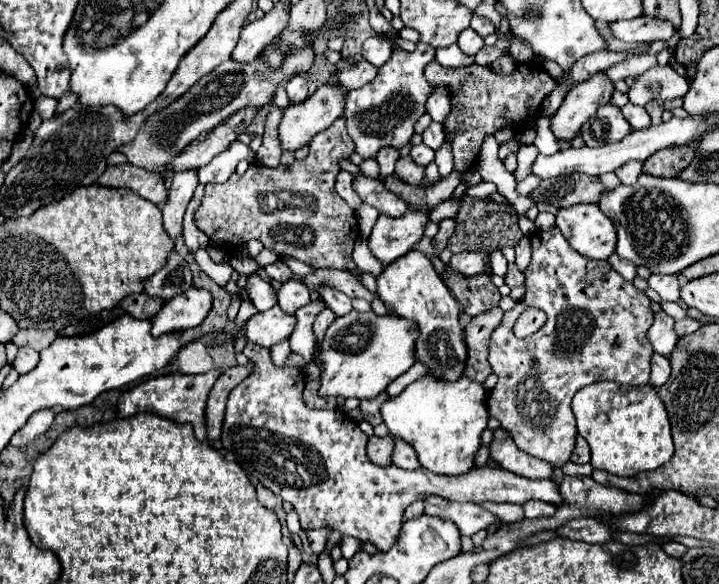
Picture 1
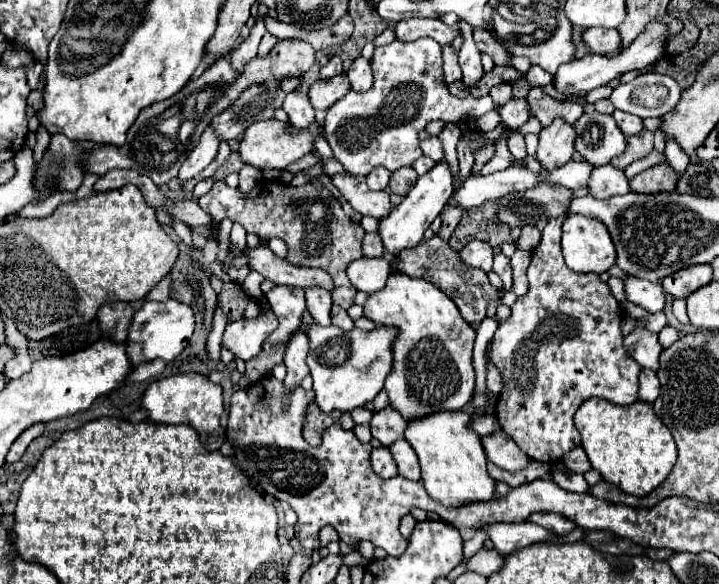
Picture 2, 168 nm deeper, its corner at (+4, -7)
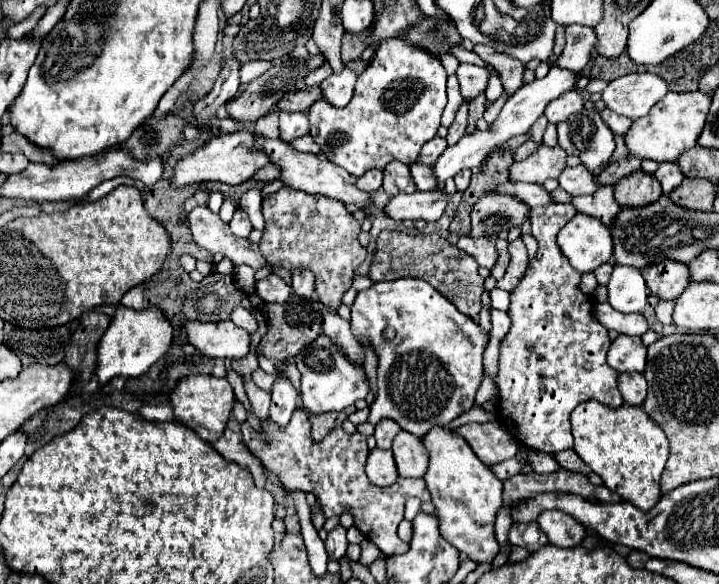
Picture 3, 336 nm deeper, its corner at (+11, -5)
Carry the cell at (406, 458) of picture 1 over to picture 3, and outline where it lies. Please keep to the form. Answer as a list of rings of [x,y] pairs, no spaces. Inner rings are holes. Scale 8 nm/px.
[[[399,432],[393,440],[391,450],[395,456],[399,476],[421,478],[425,474],[429,458],[427,458],[427,450],[421,444],[421,438],[417,438],[409,432]]]

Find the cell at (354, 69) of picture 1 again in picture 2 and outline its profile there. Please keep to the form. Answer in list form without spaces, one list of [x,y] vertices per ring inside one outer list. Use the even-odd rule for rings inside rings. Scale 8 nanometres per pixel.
[[[340,74],[340,76],[330,78],[330,80],[314,82],[310,86],[308,98],[316,110],[328,110],[328,106],[338,102],[346,92],[348,92],[348,82],[344,82],[344,76]]]

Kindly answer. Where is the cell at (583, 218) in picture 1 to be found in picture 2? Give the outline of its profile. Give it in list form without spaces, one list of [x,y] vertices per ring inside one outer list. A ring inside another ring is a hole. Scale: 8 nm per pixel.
[[[570,214],[562,226],[564,260],[574,272],[606,272],[616,264],[616,248],[608,228],[582,214]]]

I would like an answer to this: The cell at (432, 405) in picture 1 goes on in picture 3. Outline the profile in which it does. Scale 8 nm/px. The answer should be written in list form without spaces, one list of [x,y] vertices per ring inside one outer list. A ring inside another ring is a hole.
[[[433,428],[433,432],[427,432],[421,442],[429,452],[429,468],[423,480],[431,492],[443,538],[467,558],[475,562],[491,562],[499,554],[493,524],[495,514],[503,504],[503,482],[491,472],[489,466],[477,460],[475,452],[469,444],[465,444],[465,438],[457,436],[457,432],[451,432],[449,428]]]

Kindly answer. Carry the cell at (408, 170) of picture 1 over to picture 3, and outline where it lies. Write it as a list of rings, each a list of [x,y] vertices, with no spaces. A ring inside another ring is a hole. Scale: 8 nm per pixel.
[[[389,162],[383,170],[385,178],[383,178],[383,190],[389,196],[397,196],[397,194],[411,194],[415,192],[415,184],[413,178],[409,174],[409,166],[403,162]]]

